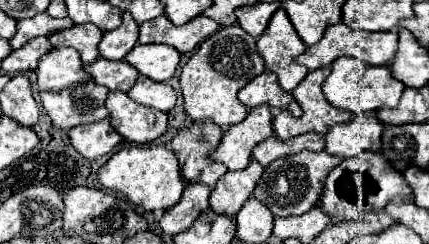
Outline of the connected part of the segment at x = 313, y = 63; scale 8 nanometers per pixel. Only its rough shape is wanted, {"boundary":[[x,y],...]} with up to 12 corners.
{"boundary":[[340,22],[300,54],[308,70],[354,56],[386,66],[398,34],[360,32]]}

